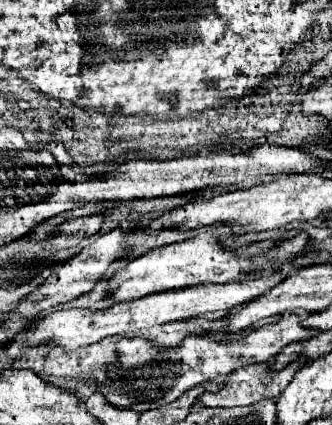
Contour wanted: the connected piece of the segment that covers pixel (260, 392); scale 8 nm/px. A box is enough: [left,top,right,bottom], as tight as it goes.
[205,361,303,407]

